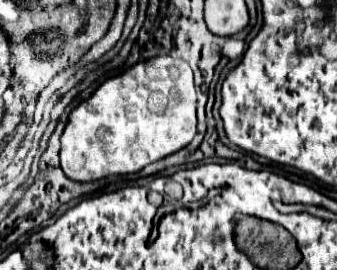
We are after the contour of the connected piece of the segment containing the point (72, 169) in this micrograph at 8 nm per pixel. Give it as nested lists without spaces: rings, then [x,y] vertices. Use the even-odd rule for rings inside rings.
[[[157,56],[145,62],[135,64],[127,72],[105,80],[97,92],[81,102],[69,116],[65,132],[61,136],[61,168],[69,180],[75,182],[93,182],[107,176],[133,174],[145,168],[151,162],[157,162],[181,148],[185,148],[197,126],[197,90],[193,84],[191,66],[173,56]]]

